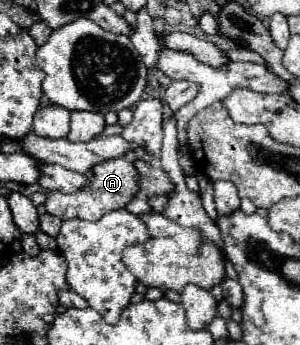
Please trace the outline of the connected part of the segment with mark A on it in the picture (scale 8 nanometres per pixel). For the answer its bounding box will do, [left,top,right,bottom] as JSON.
[46,147,152,221]

